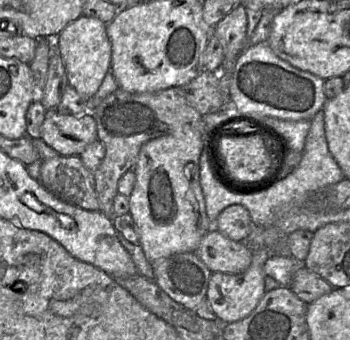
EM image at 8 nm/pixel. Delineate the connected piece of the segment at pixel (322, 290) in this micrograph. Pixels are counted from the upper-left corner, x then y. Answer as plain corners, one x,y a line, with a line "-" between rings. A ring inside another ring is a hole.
299,265
293,274
290,290
303,302
310,304
334,288
323,278

